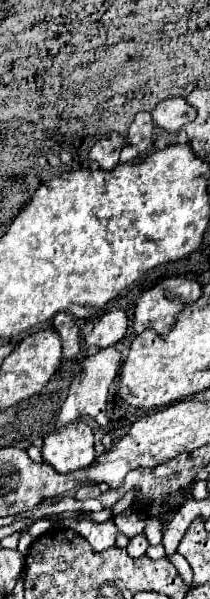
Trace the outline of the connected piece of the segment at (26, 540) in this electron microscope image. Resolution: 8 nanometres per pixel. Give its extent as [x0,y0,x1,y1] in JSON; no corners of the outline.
[19,532,33,579]

